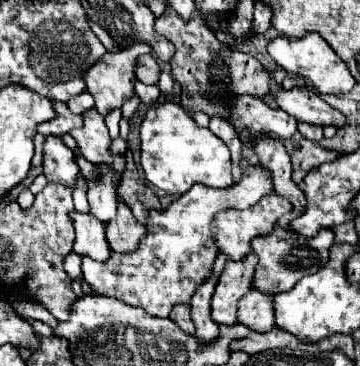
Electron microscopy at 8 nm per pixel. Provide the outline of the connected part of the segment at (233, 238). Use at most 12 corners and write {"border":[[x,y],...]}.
{"border":[[278,194],[216,214],[216,246],[232,260],[274,230],[292,204]]}

